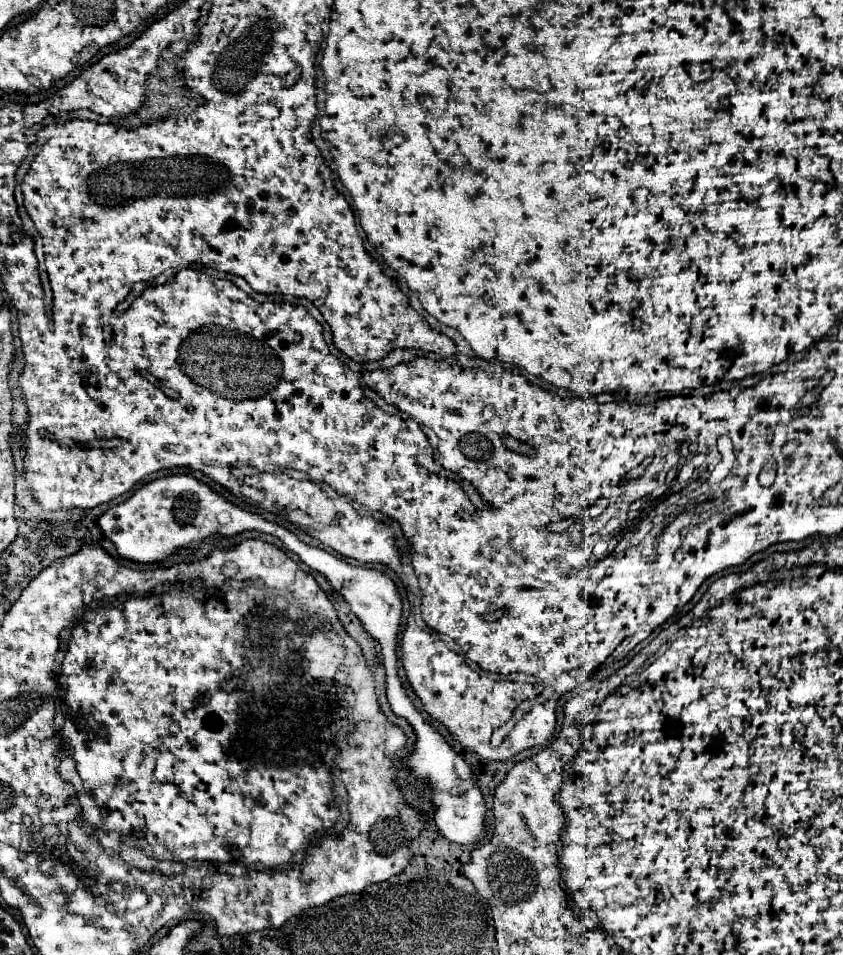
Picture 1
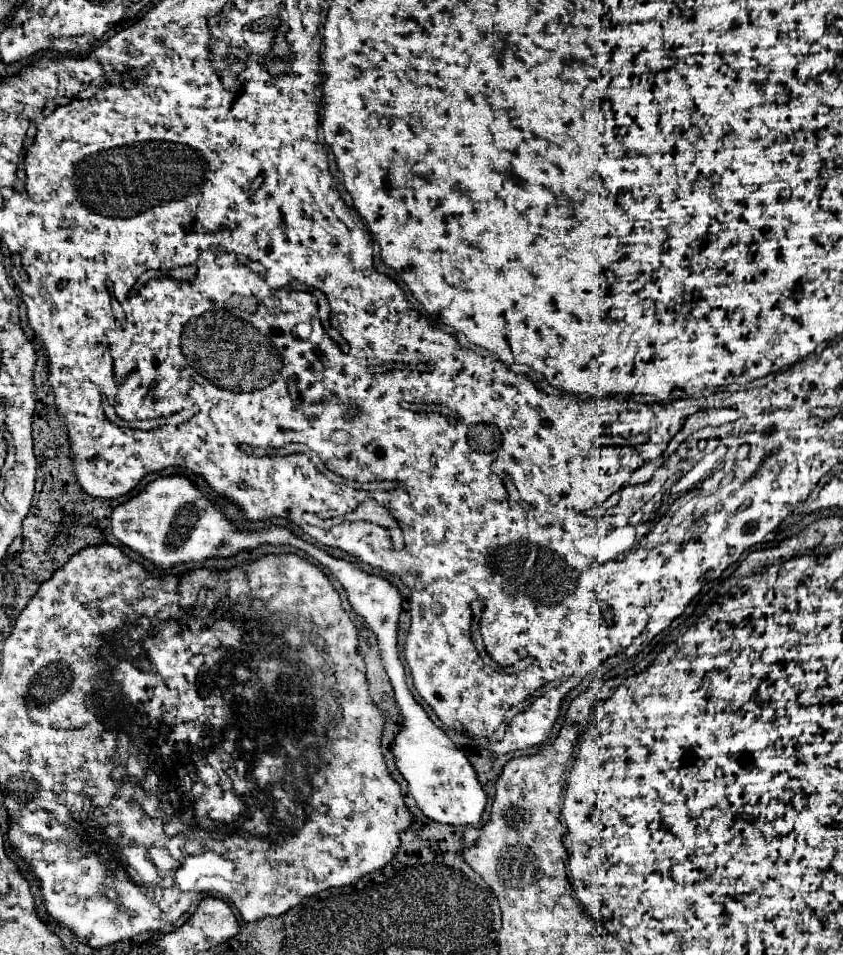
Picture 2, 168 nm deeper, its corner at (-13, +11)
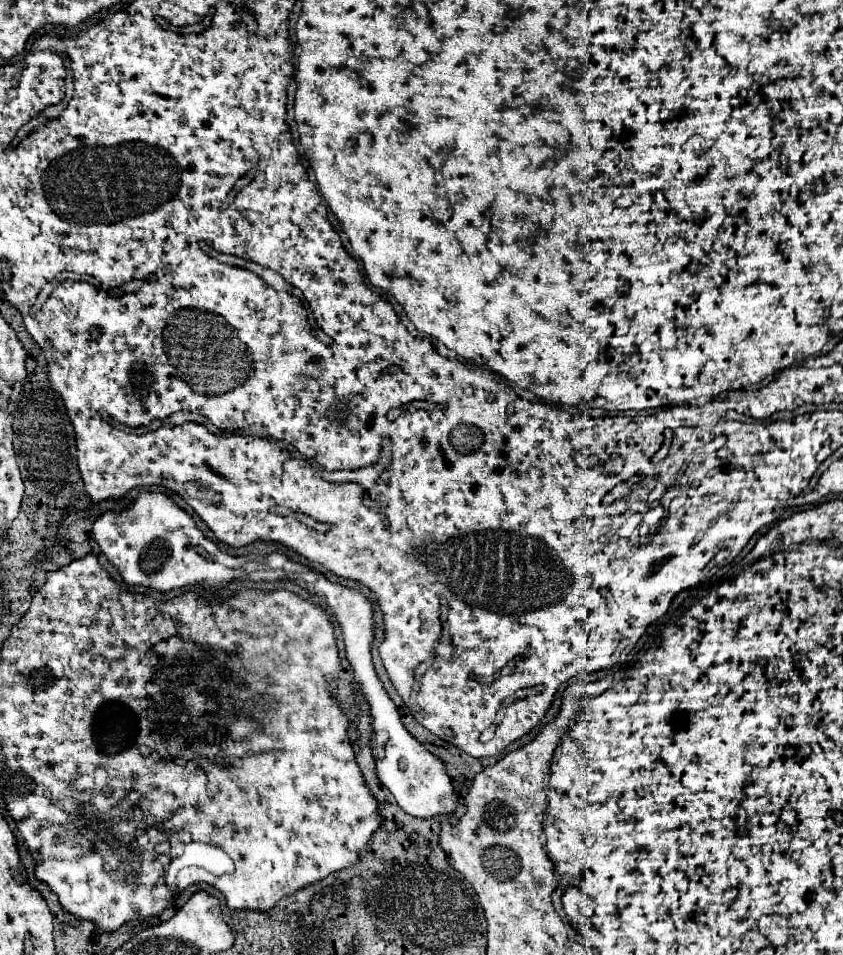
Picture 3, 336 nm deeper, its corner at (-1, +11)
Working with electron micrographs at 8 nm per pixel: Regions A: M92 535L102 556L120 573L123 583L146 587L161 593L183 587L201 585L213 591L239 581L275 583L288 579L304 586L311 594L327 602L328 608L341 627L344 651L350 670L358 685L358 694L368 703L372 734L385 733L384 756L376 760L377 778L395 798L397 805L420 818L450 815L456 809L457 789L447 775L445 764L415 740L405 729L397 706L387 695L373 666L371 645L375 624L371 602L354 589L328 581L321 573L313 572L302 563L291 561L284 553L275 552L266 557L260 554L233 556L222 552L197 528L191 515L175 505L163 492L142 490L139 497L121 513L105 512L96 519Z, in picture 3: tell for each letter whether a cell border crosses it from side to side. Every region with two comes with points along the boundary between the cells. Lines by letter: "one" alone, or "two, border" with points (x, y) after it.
A: one

